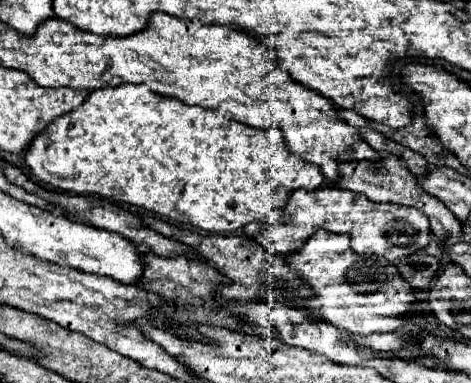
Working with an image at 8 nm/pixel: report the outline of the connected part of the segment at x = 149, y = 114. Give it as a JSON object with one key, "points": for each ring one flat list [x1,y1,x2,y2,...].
{"points":[[123,84,123,86,117,86,117,88,107,86,107,88,91,92,89,98,77,110,59,116,51,126,47,126,31,142,31,146,25,152,25,162,39,180,43,180,43,182,47,182,47,184,51,184,59,190,85,194,85,196,95,194,95,196,101,196,101,198,111,198,115,202,133,204,133,206,145,208,149,212,161,214,165,218,171,218,171,220,177,220,177,222,183,222,183,224,193,224,201,230,215,232,215,234,225,234,225,232,245,228,249,222,277,222,283,216,283,210,285,210,283,204,287,204,293,190,299,190,299,188,313,190,313,188,319,188,325,182,325,176,321,174,319,166,305,162,305,160,299,160,287,150,283,134,279,130,251,128,251,126,239,124,235,120,227,120,225,116,219,116,217,112,211,112,207,108,187,106,181,100,175,100,175,98,169,98,169,96,159,96,159,94,151,92,147,86,139,86,139,84]]}

